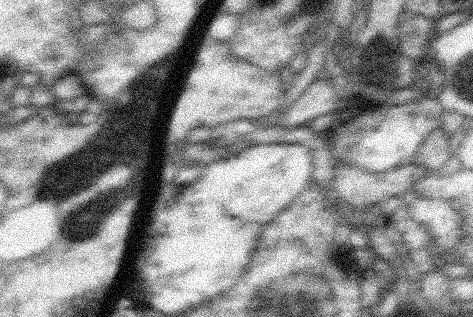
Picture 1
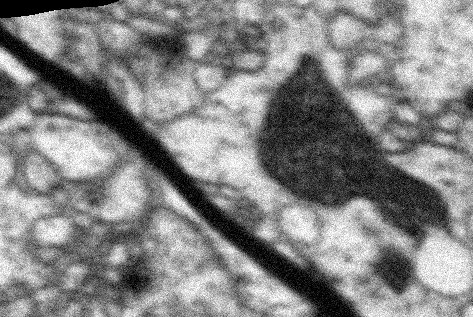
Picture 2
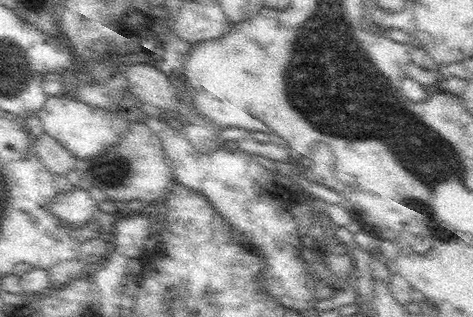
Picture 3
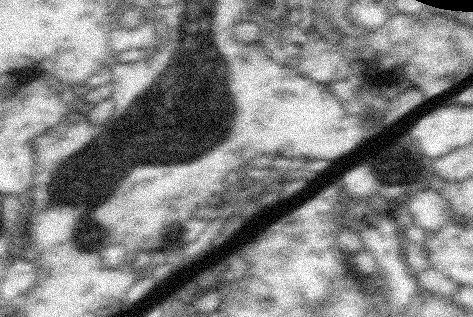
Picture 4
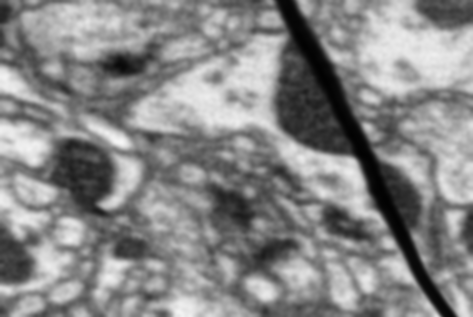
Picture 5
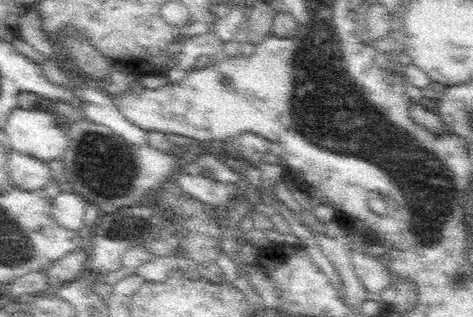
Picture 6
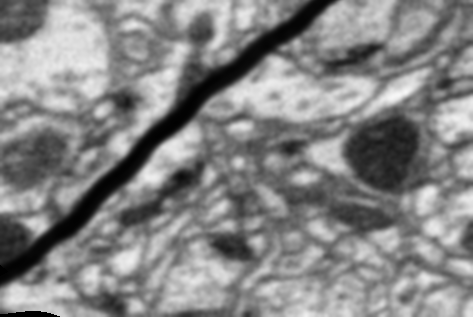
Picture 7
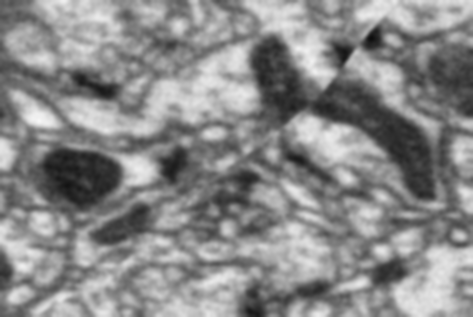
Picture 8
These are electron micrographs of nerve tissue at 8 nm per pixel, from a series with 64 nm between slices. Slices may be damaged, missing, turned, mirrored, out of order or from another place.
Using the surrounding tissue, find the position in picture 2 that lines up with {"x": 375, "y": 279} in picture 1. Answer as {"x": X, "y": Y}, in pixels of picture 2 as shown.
{"x": 99, "y": 296}

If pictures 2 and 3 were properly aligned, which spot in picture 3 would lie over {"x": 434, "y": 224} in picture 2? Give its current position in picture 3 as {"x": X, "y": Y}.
{"x": 448, "y": 171}

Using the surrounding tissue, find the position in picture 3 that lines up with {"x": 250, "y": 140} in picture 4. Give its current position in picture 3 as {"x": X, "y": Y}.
{"x": 267, "y": 105}

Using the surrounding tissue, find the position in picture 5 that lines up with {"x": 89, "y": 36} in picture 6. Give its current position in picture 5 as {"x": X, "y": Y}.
{"x": 70, "y": 41}

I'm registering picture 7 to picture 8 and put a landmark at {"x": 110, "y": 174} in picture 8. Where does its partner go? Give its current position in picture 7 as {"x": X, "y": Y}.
{"x": 348, "y": 153}

